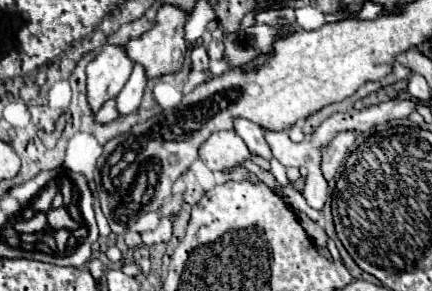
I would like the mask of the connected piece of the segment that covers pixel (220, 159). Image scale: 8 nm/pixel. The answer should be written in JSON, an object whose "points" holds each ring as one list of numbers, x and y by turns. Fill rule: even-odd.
{"points":[[228,130,228,132,214,132,200,146,200,160,212,172,214,170,230,170,230,168,236,168,236,166,240,166,246,160,256,162,264,170,270,170,270,164,266,160,260,160,258,156,250,154,248,146,232,130]]}

